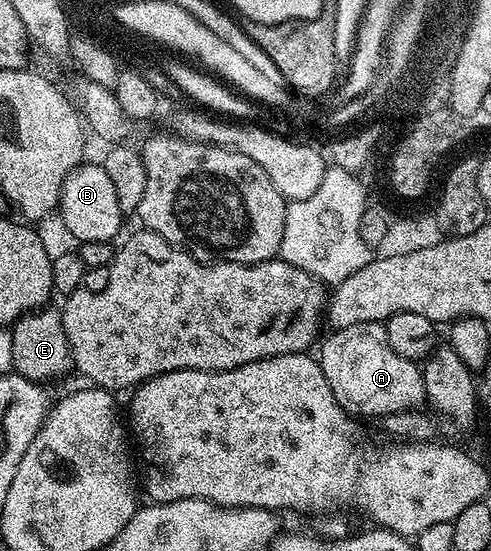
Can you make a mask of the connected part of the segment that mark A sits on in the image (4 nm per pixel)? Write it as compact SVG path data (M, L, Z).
M381 322L352 324L330 335L319 346L318 360L334 397L351 416L385 417L392 413L415 410L425 402L421 368L417 362L394 351Z

